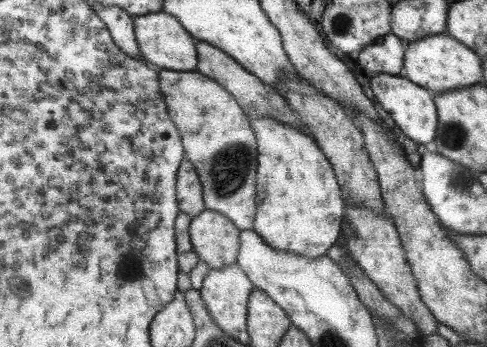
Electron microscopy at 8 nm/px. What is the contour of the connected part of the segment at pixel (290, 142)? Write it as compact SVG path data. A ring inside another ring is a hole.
M265 117L252 120L257 137L257 215L253 230L261 234L266 245L278 251L297 253L306 258L326 256L329 249L337 245L344 226L345 199L337 182L336 171L322 153L312 135L304 134L293 126Z

